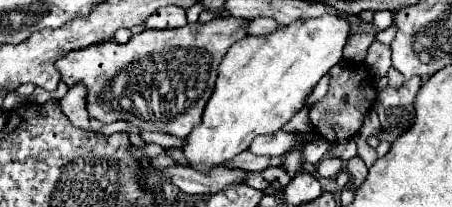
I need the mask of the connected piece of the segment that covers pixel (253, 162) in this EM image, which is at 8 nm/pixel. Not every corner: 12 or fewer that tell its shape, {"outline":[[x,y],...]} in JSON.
{"outline":[[239,153],[227,167],[263,171],[279,163],[277,157]]}

